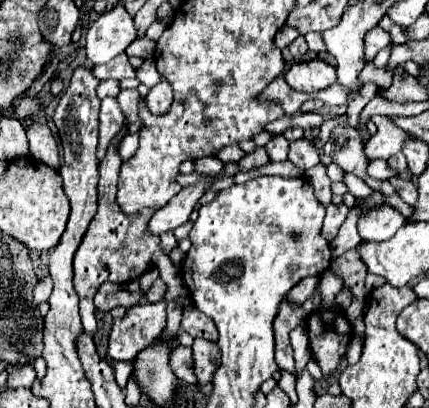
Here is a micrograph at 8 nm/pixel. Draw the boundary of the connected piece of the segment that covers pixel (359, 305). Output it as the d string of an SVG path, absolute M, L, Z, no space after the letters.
M347 250L345 254L333 258L329 270L343 280L343 286L351 290L351 306L347 308L349 320L361 318L365 312L365 302L369 292L365 290L365 264L361 258L357 258L357 250Z

